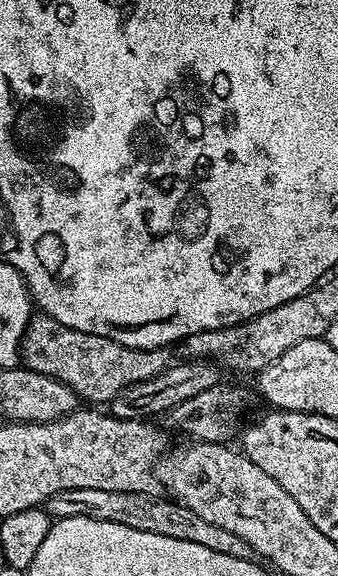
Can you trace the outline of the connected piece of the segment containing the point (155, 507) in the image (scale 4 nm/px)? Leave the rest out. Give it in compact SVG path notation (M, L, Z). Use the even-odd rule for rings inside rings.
M76 488L65 490L57 496L49 497L47 511L50 517L95 518L95 522L115 522L119 526L131 526L131 530L143 530L151 534L161 534L165 538L178 538L180 541L196 542L209 550L230 554L235 558L253 560L256 552L251 544L241 536L228 532L225 528L210 524L202 516L179 502L166 498L163 500L149 492L128 492L127 490L87 490Z

